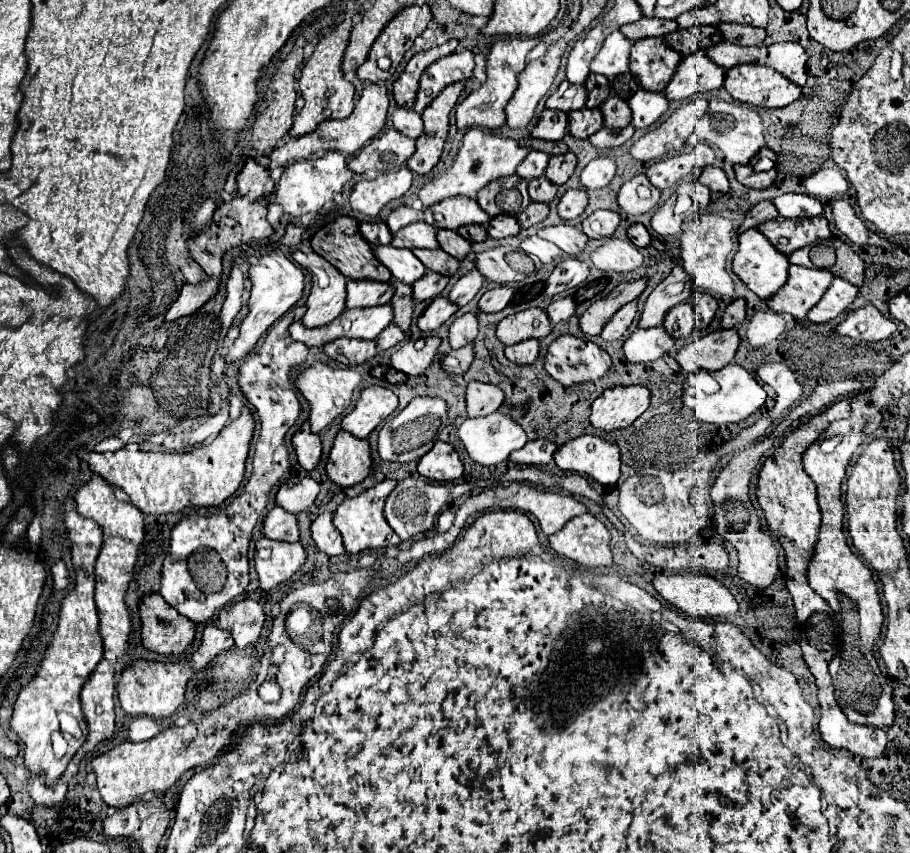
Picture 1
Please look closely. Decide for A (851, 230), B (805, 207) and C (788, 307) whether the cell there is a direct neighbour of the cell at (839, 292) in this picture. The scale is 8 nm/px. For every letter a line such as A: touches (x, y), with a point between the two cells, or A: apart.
A: apart
B: apart
C: touches (820, 298)

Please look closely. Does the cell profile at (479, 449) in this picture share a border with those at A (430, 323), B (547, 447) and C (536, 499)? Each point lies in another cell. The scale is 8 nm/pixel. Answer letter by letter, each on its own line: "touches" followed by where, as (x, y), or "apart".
A: apart
B: touches (516, 449)
C: apart

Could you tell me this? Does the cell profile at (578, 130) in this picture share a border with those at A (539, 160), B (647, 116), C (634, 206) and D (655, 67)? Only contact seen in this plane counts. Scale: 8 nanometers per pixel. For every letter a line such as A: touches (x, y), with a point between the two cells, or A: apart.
A: apart
B: apart
C: apart
D: apart

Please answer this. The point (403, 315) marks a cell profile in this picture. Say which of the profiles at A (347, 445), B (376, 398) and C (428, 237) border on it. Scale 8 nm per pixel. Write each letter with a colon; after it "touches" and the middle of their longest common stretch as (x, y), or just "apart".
A: apart
B: apart
C: apart

